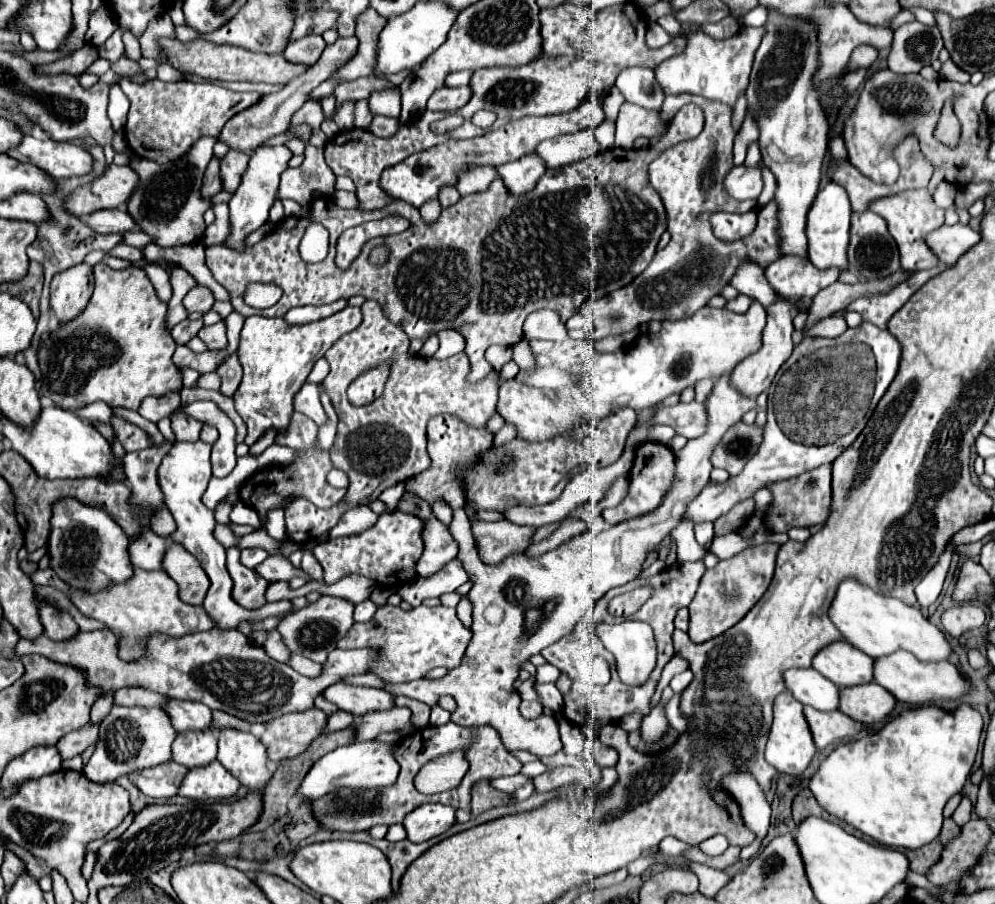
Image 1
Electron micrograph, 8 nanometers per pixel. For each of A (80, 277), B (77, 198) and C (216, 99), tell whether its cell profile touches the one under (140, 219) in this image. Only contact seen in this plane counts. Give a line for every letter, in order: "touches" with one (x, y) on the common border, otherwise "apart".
A: apart
B: touches (137, 185)
C: touches (192, 146)

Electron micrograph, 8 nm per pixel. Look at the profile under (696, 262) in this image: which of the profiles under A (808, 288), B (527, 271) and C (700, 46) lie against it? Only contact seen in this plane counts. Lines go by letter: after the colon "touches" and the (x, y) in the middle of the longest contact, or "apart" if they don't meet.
A: touches (772, 261)
B: touches (676, 142)
C: touches (702, 97)

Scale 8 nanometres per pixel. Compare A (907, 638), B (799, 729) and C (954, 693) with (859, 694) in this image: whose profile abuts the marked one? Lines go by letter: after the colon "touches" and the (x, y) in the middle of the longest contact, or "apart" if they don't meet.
A: apart
B: apart
C: touches (886, 689)

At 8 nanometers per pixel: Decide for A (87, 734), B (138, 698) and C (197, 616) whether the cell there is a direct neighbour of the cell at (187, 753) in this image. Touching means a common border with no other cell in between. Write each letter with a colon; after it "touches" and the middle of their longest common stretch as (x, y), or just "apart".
A: apart
B: apart
C: apart

